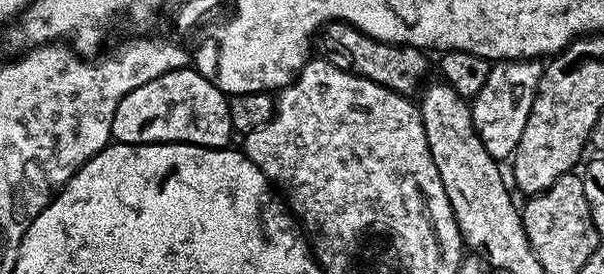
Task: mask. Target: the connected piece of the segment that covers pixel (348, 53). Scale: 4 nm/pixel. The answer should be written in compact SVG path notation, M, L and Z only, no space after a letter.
M332 21L320 28L319 43L320 39L323 46L330 47L337 55L342 55L346 59L344 62L356 74L375 81L395 93L406 97L412 96L414 94L412 91L416 92L426 82L425 74L429 71L429 59L425 56L428 54L420 47L408 47L402 43L384 43L378 39L372 39L370 35L355 29L350 23Z

